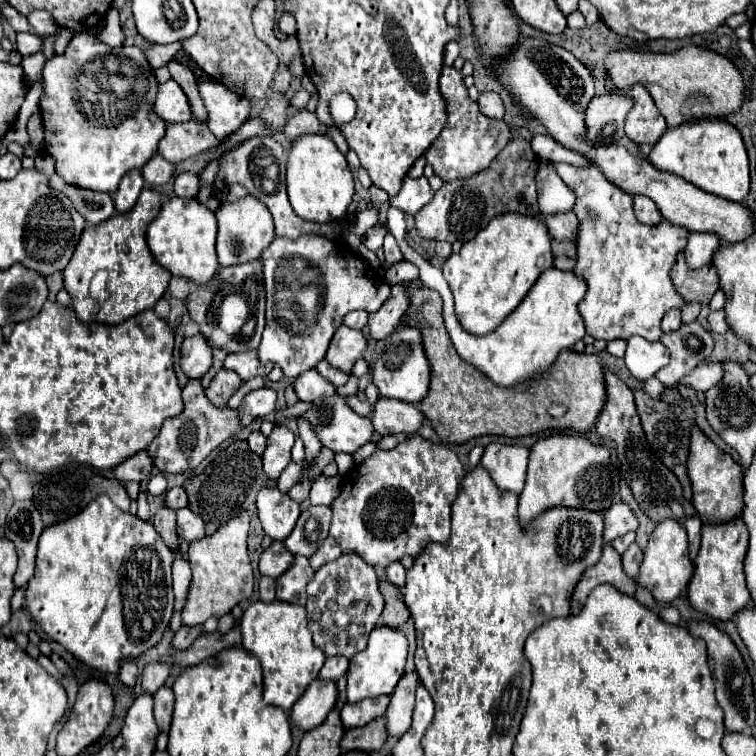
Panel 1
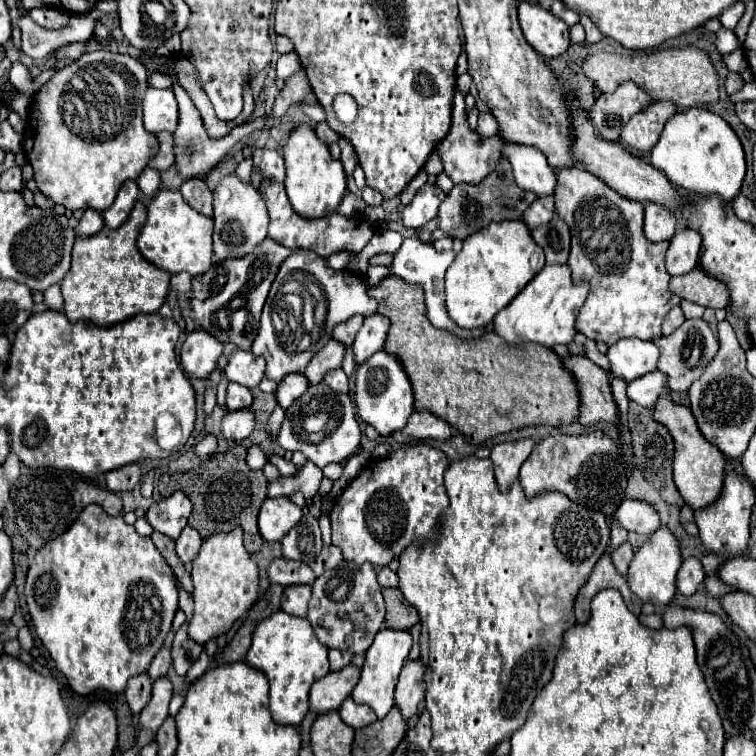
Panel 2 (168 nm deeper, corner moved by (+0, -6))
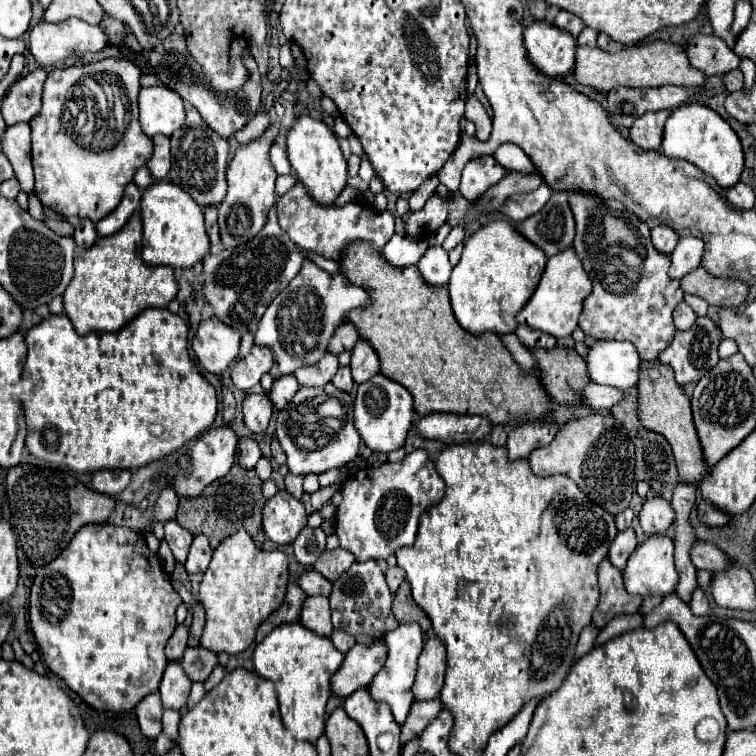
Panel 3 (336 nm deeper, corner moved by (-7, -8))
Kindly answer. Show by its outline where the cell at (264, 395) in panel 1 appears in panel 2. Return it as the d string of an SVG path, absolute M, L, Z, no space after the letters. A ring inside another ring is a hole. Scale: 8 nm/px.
M245 409L245 411L227 411L221 423L221 433L229 441L241 441L247 435L251 435L255 425L255 415Z

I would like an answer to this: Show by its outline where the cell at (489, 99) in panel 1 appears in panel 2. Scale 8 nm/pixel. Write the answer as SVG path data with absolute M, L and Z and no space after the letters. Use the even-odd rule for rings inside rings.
M479 113L479 121L477 121L475 131L481 137L493 137L493 135L497 135L497 121L491 117L491 113Z

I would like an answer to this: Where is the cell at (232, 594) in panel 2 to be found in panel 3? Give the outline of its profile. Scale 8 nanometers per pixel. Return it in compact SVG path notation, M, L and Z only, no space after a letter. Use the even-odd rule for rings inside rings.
M238 531L214 549L212 561L200 583L198 601L206 609L200 645L220 653L240 653L252 641L256 627L282 605L288 585L288 559L282 551L262 551L246 531Z

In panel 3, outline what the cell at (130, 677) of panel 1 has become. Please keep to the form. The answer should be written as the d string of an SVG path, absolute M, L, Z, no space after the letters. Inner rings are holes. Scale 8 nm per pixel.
M154 691L150 695L146 695L138 705L136 705L136 717L140 723L140 729L146 737L156 739L160 735L162 729L162 703L160 703L160 693Z

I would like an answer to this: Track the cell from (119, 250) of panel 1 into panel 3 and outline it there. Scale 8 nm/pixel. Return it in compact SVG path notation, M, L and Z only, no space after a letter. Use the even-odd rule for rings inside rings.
M134 213L118 233L98 237L94 247L82 251L74 259L74 277L64 291L64 313L70 317L80 335L90 331L118 331L130 323L140 311L158 307L164 309L178 293L172 267L146 265L140 257L142 217Z

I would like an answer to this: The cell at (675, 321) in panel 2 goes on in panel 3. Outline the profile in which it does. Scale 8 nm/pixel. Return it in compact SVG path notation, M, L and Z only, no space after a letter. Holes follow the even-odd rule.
M680 303L680 305L674 309L674 327L676 327L678 331L690 329L694 321L696 321L696 313L694 313L686 303Z

